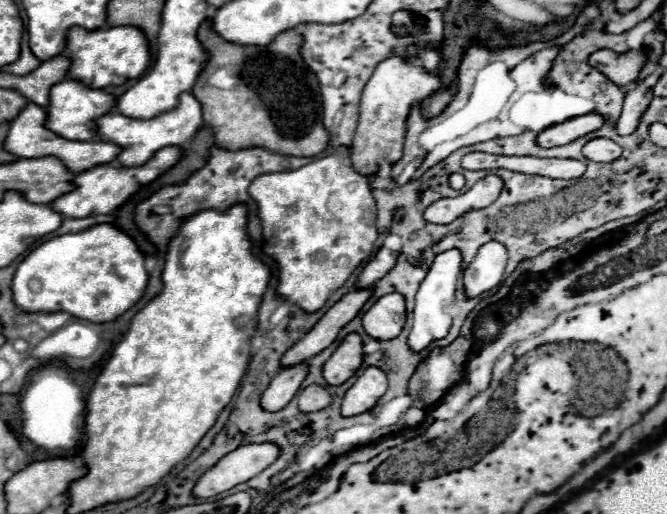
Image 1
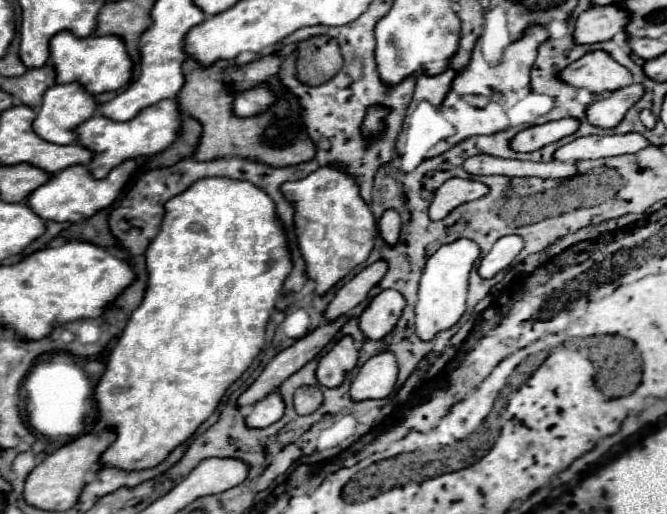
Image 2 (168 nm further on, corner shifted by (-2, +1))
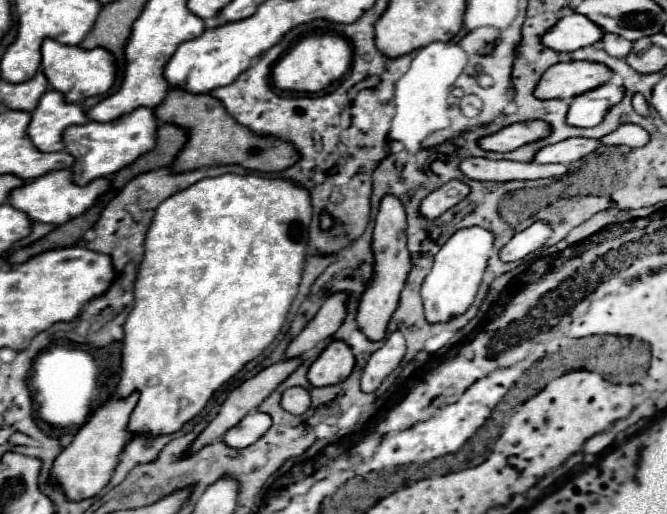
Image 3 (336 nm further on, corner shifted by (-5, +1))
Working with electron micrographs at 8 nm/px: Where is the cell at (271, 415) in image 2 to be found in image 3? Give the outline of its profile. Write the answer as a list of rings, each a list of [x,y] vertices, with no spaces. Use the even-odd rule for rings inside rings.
[[[251,410],[237,426],[233,426],[229,432],[223,434],[223,442],[229,448],[245,448],[251,446],[253,442],[257,442],[271,426],[271,418],[267,414],[261,414],[259,410]]]

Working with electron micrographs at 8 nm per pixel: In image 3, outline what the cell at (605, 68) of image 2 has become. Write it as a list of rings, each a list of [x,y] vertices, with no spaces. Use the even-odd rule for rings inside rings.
[[[559,62],[545,70],[541,80],[535,86],[535,98],[539,100],[551,100],[551,98],[573,98],[577,94],[583,94],[585,90],[593,90],[601,84],[605,84],[611,78],[609,68],[593,62]]]

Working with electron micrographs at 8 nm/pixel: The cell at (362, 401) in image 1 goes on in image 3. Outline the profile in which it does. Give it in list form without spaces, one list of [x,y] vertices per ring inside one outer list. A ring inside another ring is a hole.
[[[401,330],[389,334],[387,342],[367,360],[361,376],[361,390],[373,392],[381,386],[381,382],[399,366],[405,354],[405,338]]]

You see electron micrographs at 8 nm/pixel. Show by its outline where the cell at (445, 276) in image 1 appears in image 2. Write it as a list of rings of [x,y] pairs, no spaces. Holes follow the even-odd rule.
[[[460,238],[458,242],[438,248],[426,262],[420,278],[418,302],[416,302],[416,334],[420,340],[432,340],[438,332],[452,328],[466,310],[468,274],[474,262],[480,258],[480,250],[474,242]]]

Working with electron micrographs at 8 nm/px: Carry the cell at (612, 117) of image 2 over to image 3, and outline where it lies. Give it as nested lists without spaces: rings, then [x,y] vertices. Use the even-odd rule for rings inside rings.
[[[611,82],[587,90],[579,96],[573,98],[573,102],[569,104],[567,110],[567,124],[569,126],[597,126],[601,122],[601,118],[605,116],[605,110],[609,110],[609,106],[615,106],[617,102],[621,102],[625,90],[623,86],[615,86]]]

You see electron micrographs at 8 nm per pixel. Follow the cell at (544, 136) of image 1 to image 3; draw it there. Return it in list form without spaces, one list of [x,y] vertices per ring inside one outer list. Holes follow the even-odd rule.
[[[537,120],[515,122],[515,124],[501,128],[499,132],[491,136],[479,138],[479,146],[491,152],[511,152],[523,144],[543,138],[545,134],[549,134],[549,126],[545,126],[545,122],[537,122]]]

